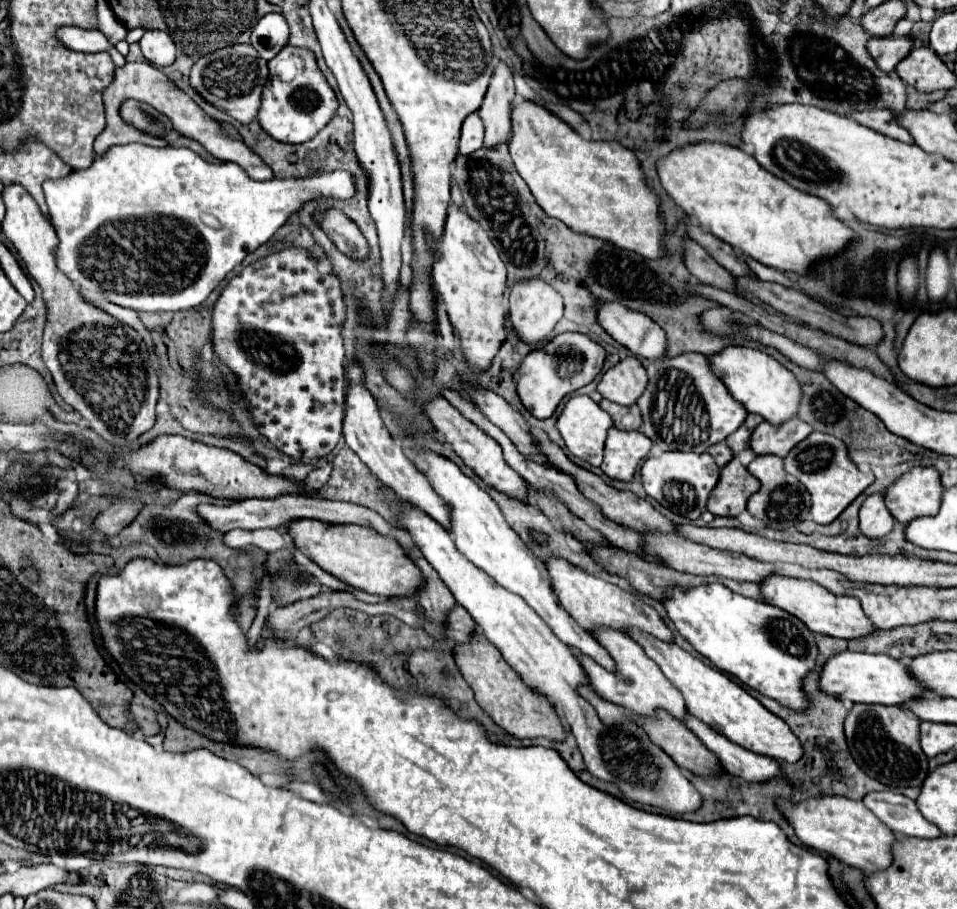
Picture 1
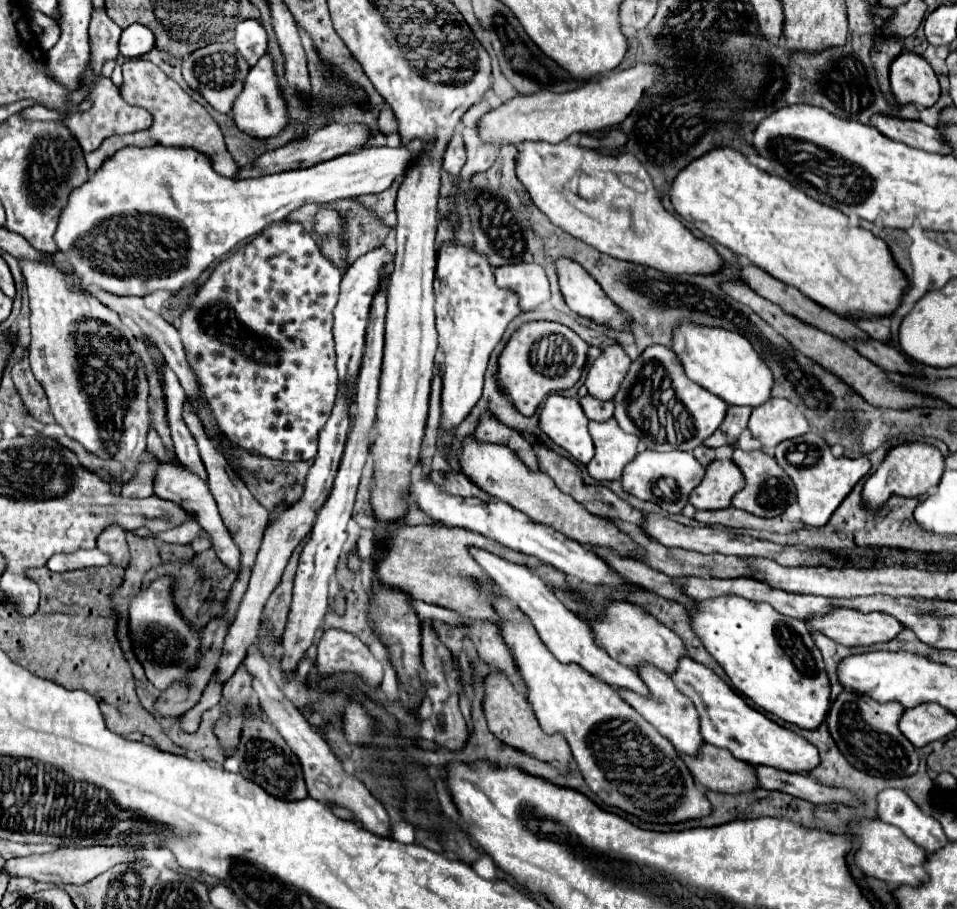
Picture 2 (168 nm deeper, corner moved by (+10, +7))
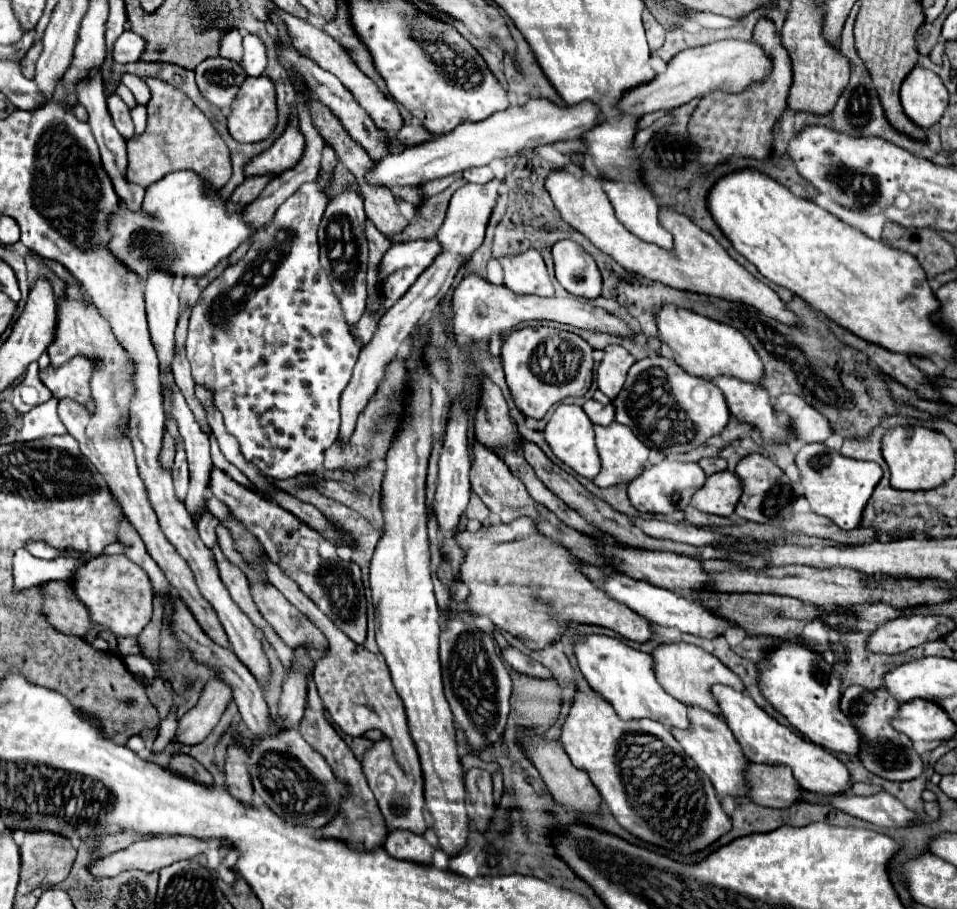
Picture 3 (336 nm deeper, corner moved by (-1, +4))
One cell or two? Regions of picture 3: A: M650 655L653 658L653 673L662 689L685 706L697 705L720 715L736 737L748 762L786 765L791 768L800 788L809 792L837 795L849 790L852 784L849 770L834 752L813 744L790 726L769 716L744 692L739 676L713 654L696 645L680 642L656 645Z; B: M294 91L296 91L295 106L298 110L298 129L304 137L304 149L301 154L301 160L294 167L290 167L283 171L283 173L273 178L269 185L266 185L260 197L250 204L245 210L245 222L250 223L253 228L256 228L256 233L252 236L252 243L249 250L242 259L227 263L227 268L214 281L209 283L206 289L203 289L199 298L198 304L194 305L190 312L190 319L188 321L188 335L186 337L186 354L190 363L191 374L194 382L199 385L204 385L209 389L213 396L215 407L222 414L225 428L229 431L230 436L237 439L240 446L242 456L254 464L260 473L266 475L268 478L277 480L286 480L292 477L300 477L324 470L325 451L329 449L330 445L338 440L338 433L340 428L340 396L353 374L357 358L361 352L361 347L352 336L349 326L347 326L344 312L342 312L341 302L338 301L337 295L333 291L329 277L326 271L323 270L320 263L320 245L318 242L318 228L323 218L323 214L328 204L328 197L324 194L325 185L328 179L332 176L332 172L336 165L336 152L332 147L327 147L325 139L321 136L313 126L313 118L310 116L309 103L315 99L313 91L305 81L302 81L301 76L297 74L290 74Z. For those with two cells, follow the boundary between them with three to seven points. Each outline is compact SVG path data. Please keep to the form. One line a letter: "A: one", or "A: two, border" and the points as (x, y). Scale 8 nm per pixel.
A: two, border (743, 691), (731, 685), (716, 682), (709, 691), (720, 714)
B: two, border (326, 147), (322, 150), (318, 178), (303, 183), (276, 209), (270, 221), (257, 229)

